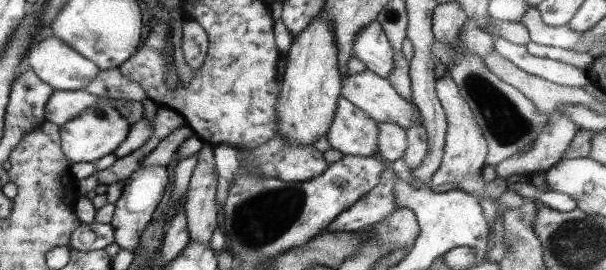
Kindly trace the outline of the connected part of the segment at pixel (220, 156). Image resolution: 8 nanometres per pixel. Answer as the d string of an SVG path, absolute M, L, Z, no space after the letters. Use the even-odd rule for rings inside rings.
M227 144L212 147L214 167L216 170L216 202L222 206L225 200L229 181L240 170L238 164L238 151Z

